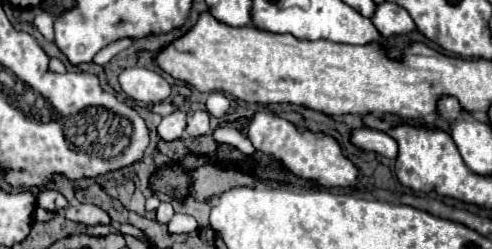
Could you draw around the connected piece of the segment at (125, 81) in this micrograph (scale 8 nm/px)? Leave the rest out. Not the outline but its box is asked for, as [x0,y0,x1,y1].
[118,68,170,104]

